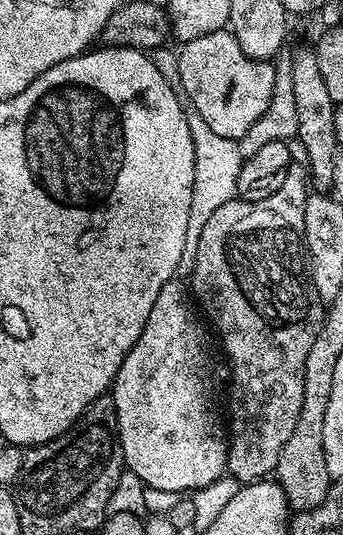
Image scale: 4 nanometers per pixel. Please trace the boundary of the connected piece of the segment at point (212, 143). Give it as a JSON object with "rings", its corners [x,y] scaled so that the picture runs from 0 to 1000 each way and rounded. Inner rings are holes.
{"rings":[[[545,213],[548,241],[560,249],[566,273],[566,299],[571,316],[560,331],[560,391],[548,391],[548,437],[536,441],[536,473],[525,473],[525,495],[516,520],[551,523],[571,495],[571,465],[583,465],[583,428],[595,428],[595,413],[641,391],[641,383],[665,383],[665,376],[685,372],[694,361],[694,333],[706,314],[706,288],[694,277],[691,260],[641,256],[641,249],[618,243],[595,226],[595,219]]]}

